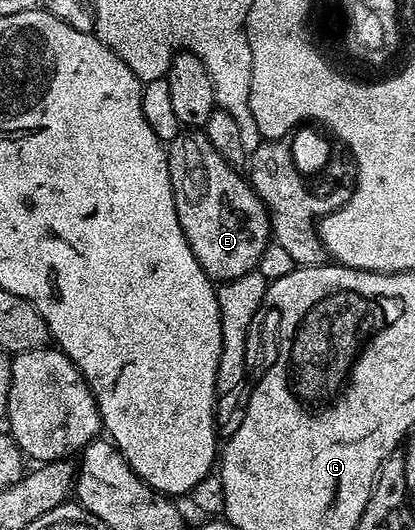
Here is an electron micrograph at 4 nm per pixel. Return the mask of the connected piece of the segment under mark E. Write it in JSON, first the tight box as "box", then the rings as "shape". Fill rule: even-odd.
{"box":[166,129,272,281],"shape":[[[186,129],[178,134],[168,145],[166,156],[168,173],[172,177],[172,193],[176,201],[176,217],[180,217],[182,236],[188,241],[204,273],[215,281],[225,281],[255,270],[266,251],[266,242],[269,244],[272,236],[266,207],[250,186],[247,176],[239,168],[226,163],[224,157],[212,147],[212,141],[208,141],[205,134],[198,129]]]}

